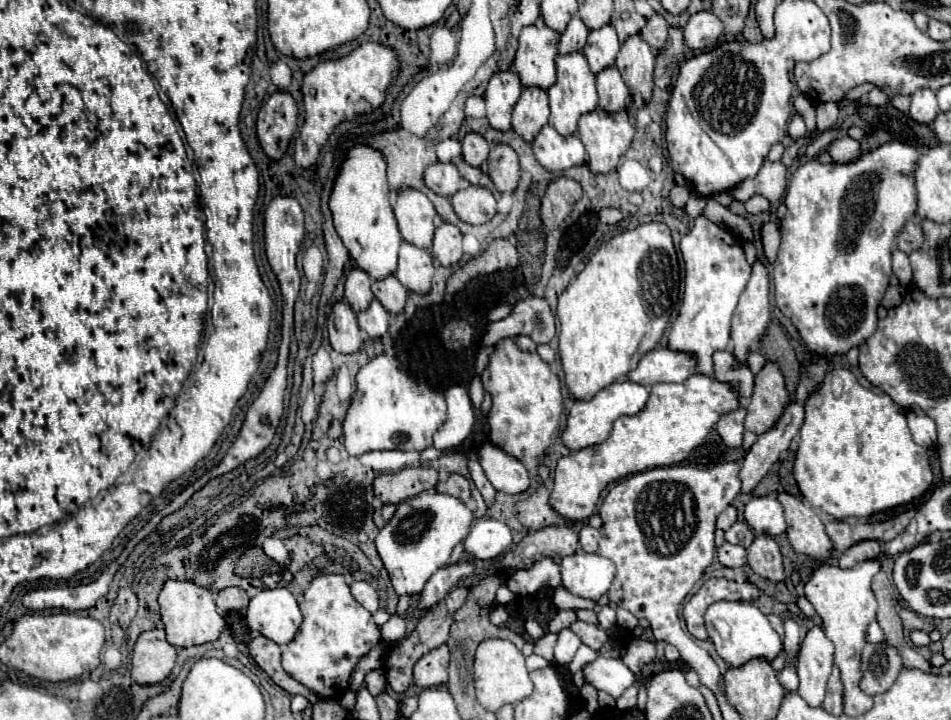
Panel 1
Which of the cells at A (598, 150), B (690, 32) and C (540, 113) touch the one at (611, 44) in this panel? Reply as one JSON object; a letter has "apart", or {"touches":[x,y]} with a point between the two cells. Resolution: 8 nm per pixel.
{"A":"apart","B":"apart","C":"apart"}

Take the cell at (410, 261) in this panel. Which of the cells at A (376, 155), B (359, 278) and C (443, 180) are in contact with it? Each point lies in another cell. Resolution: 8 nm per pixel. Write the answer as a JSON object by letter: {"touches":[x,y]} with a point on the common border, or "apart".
{"A":{"touches":[397,256]},"B":"apart","C":"apart"}

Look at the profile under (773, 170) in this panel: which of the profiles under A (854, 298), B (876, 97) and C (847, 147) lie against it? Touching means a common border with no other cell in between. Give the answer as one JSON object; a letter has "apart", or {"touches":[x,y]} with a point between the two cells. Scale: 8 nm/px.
{"A":{"touches":[787,187]},"B":"apart","C":"apart"}

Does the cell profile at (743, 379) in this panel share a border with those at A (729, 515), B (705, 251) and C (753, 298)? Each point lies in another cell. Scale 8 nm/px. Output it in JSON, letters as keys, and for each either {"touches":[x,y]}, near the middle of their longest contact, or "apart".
{"A":"apart","B":{"touches":[714,361]},"C":{"touches":[736,357]}}

